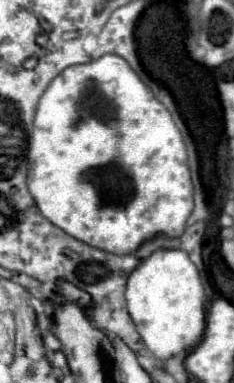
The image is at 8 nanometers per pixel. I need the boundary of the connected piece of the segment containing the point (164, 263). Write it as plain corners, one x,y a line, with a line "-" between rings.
156,251
132,271
126,285
128,313
152,355
164,363
176,355
192,353
202,341
206,329
206,297
198,269
188,253

